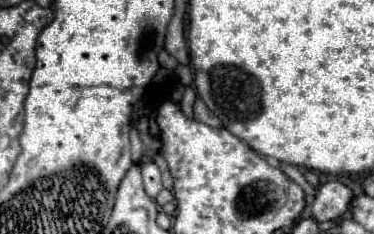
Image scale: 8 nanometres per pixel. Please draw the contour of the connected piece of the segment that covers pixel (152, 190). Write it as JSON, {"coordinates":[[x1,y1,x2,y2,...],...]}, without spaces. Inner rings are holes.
{"coordinates":[[155,162,143,164,141,174,143,174,143,186,145,186,145,192,147,192,151,198,155,198,155,196,163,190,163,186,161,186,161,172,159,172,157,164,155,164]]}

